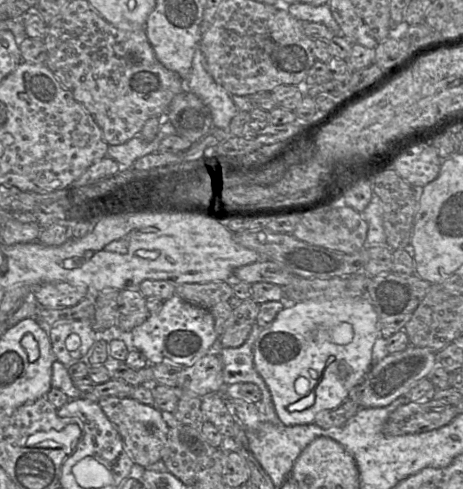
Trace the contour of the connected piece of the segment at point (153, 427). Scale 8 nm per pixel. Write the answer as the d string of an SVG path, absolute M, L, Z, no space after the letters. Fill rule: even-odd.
M105 397L99 402L103 412L119 432L124 446L132 461L148 469L161 460L161 450L164 447L169 427L167 416L153 405L143 404L131 397Z

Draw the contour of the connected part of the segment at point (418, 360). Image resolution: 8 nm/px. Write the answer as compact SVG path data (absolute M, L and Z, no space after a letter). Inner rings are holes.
M409 346L400 352L388 354L374 362L361 382L363 390L359 398L360 408L385 407L405 395L419 380L427 378L436 367L436 352L429 348Z

